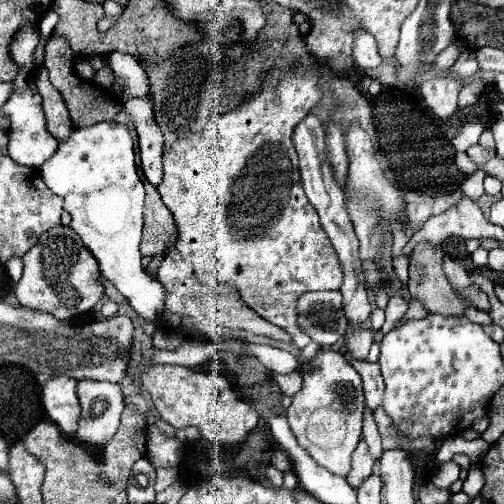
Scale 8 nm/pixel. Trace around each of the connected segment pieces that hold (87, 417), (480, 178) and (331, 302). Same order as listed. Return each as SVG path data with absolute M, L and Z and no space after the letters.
M79 381L77 393L81 401L79 427L75 441L89 447L103 447L117 433L123 413L123 391L117 383Z
M479 169L463 183L463 191L467 193L467 197L471 197L471 199L477 201L485 193L483 184L485 177L484 170Z
M305 293L299 299L299 325L303 325L303 331L309 333L311 339L319 343L319 347L337 343L347 329L345 313L341 307L341 293Z

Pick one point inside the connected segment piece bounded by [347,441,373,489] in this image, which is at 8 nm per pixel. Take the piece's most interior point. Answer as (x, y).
(362, 466)

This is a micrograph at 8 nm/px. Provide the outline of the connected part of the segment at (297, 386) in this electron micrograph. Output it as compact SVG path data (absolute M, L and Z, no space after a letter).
M297 371L288 375L272 373L272 378L275 379L281 392L285 395L293 396L302 388L302 377Z

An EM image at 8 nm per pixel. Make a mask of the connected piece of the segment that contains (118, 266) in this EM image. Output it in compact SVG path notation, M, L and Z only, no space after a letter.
M101 121L91 127L73 129L65 141L59 141L57 153L49 161L43 163L41 179L55 195L65 199L63 209L73 217L69 227L79 235L83 245L93 253L93 257L99 263L101 275L119 289L119 293L127 299L127 303L139 317L145 317L145 319L153 321L157 327L161 327L165 289L159 285L159 281L151 279L143 271L141 253L139 253L141 231L143 231L145 189L143 189L143 183L137 173L133 145L135 145L135 131L131 125L125 125L125 123Z

